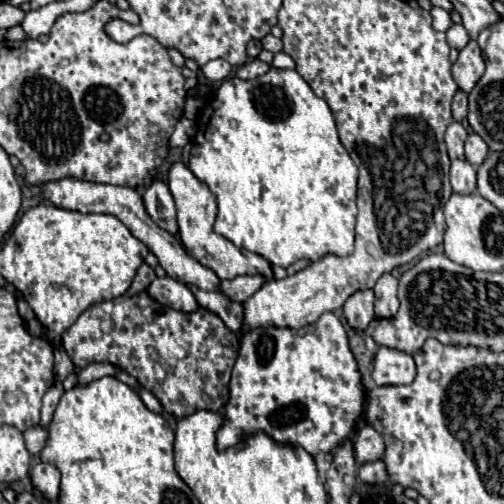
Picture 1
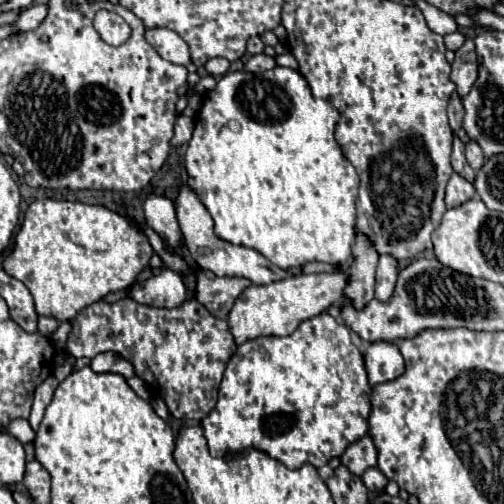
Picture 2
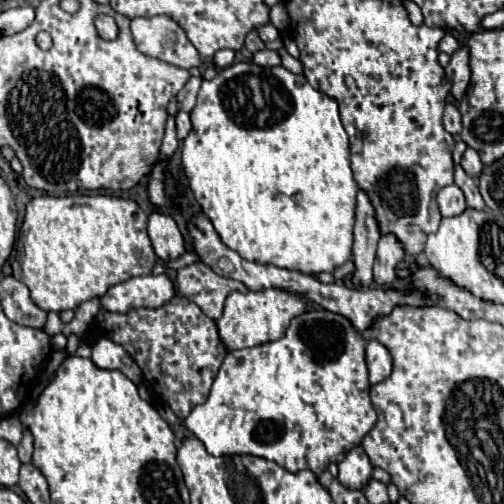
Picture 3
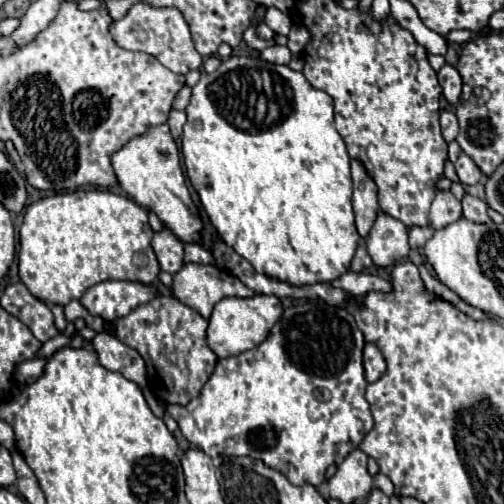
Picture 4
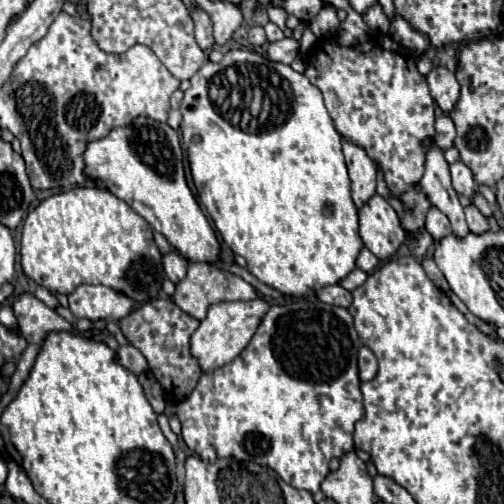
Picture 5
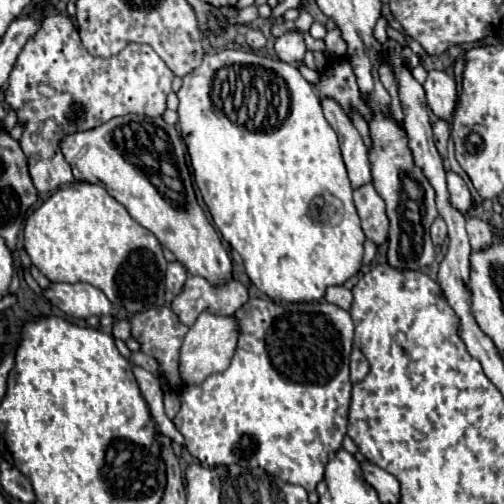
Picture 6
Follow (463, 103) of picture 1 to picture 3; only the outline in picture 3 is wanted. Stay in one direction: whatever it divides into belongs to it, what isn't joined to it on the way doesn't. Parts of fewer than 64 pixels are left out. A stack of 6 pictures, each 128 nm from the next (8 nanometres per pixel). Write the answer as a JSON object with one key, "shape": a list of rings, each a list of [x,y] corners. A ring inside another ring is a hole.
{"shape":[[[446,104],[446,110],[444,110],[444,128],[450,132],[450,134],[458,134],[462,130],[462,118],[460,118],[460,112],[456,106],[452,104]]]}

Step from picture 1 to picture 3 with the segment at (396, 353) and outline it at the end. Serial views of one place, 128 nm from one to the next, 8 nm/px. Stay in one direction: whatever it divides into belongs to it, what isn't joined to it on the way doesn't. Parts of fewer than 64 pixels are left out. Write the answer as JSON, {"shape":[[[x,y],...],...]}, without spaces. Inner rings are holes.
{"shape":[[[370,340],[366,344],[366,364],[370,374],[370,384],[382,382],[392,372],[392,356],[378,340]]]}

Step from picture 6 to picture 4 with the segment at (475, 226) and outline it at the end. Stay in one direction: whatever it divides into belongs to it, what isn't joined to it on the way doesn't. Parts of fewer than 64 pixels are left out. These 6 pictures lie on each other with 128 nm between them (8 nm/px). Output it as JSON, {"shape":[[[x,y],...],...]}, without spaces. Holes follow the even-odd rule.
{"shape":[[[466,194],[462,198],[462,214],[466,220],[472,220],[476,224],[488,224],[490,218],[486,214],[486,202],[480,198],[474,198],[470,194]]]}

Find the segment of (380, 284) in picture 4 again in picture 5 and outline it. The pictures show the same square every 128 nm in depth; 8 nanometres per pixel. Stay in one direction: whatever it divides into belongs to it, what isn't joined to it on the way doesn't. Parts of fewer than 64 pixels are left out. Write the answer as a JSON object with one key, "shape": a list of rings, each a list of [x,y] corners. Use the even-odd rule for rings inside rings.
{"shape":[[[356,268],[356,270],[352,270],[352,272],[350,272],[342,282],[340,282],[340,286],[352,292],[352,290],[354,290],[354,288],[358,288],[360,284],[364,284],[364,280],[366,280],[366,278],[368,278],[368,274],[366,274],[366,272],[362,272],[360,268]]]}

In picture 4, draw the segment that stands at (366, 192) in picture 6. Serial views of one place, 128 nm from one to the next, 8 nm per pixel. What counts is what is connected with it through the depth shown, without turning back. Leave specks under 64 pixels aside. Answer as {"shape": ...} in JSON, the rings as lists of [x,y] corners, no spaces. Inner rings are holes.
{"shape":[[[378,210],[376,222],[364,240],[366,240],[370,258],[380,268],[386,268],[404,260],[410,252],[406,226],[382,210]]]}

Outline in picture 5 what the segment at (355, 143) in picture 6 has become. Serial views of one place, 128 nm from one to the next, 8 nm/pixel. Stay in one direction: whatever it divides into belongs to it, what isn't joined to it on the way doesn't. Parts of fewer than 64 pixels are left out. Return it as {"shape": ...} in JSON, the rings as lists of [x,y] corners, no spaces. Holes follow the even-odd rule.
{"shape":[[[342,138],[342,152],[352,180],[352,200],[356,208],[362,208],[376,194],[376,166],[364,148],[346,138]]]}

